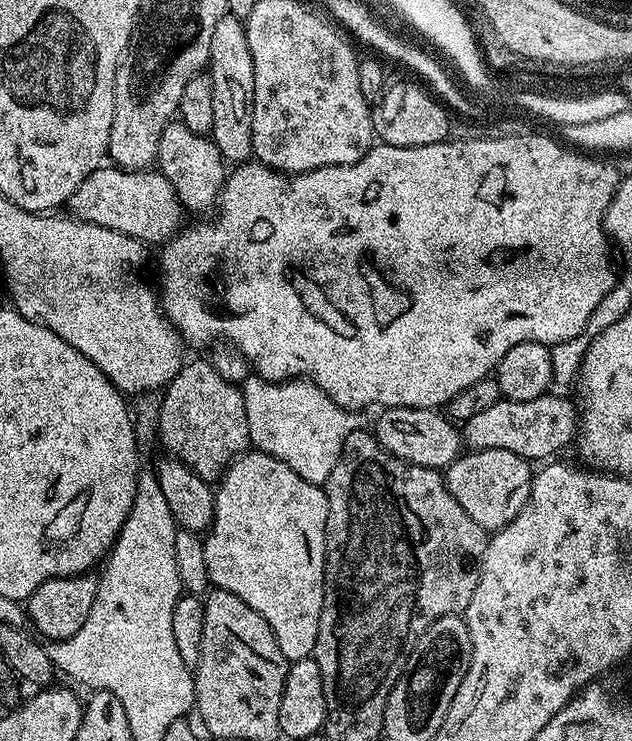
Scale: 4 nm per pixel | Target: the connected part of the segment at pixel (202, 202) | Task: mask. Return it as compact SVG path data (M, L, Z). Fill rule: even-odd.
M179 122L168 124L166 130L162 130L154 164L164 175L166 182L174 186L180 203L189 213L211 213L217 207L226 179L226 161L211 138L196 136L186 125Z

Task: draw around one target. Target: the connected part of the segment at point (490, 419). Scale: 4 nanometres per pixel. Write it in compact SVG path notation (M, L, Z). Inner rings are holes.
M545 394L530 402L501 399L462 424L462 440L472 450L510 450L529 462L547 461L573 443L578 431L578 408L564 396Z

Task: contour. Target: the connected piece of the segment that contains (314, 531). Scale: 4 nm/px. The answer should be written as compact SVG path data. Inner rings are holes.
M248 450L237 456L228 465L228 469L224 471L223 476L218 481L218 487L215 489L214 495L216 505L214 506L212 527L208 529L203 537L209 585L212 588L230 590L230 594L238 594L238 598L242 598L242 602L246 602L251 608L258 610L262 614L262 618L266 618L270 630L274 630L274 638L278 638L278 650L282 650L282 654L289 662L309 659L316 651L318 622L324 605L324 531L326 530L326 518L328 517L328 499L323 487L306 482L306 478L298 478L298 474L294 474L294 470L290 470L290 466L286 466L286 462L278 462L278 458L274 458L270 454Z

